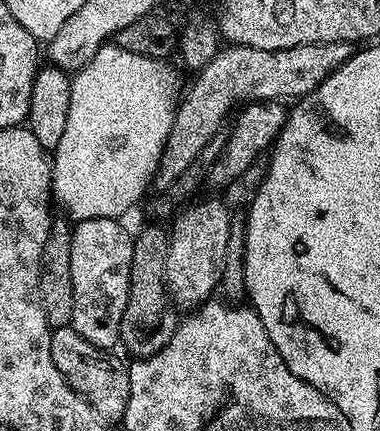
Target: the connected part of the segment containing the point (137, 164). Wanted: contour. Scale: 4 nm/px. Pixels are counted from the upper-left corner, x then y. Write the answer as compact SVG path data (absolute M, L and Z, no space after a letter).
M108 42L90 62L74 73L69 122L65 122L65 134L61 134L61 142L53 149L51 166L54 203L59 203L72 221L123 218L139 199L144 199L143 191L154 181L159 159L163 157L163 145L167 143L171 125L175 122L175 84L167 80L167 68L163 64L166 63L162 59L133 54L133 50Z

